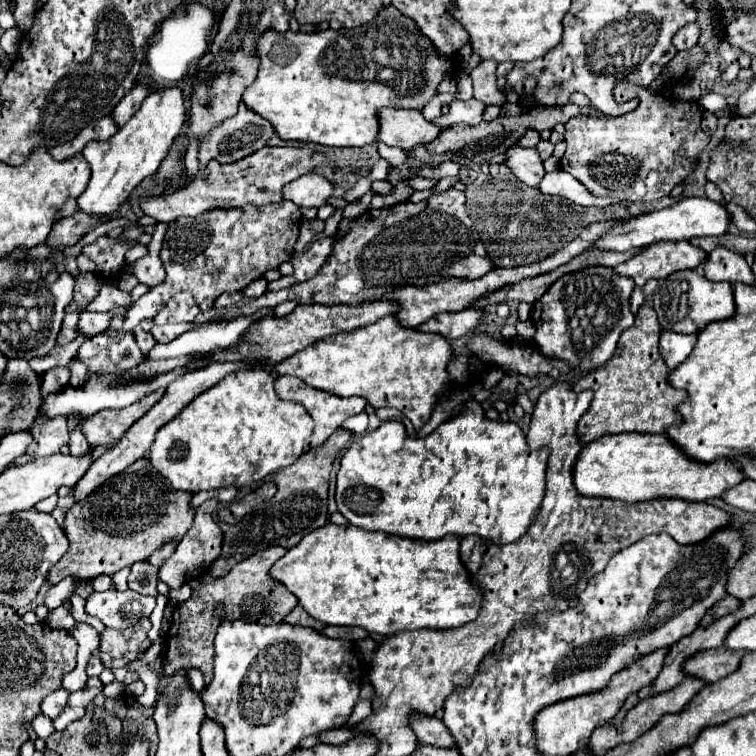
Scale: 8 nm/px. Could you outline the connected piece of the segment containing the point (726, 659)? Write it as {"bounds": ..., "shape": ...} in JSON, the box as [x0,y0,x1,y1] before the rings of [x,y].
{"bounds":[686,648,744,682],"shape":[[[712,648],[694,654],[686,664],[686,674],[702,678],[706,682],[718,682],[720,678],[736,672],[740,668],[744,652],[726,650],[726,648]]]}

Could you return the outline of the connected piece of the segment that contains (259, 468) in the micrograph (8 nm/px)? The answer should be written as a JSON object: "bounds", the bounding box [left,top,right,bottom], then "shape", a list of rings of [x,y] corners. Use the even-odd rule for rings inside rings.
{"bounds":[146,368,312,490],"shape":[[[258,368],[244,370],[228,374],[162,426],[146,458],[176,490],[242,488],[296,462],[304,452],[312,428],[312,416],[308,416],[304,406],[278,398],[270,372]]]}

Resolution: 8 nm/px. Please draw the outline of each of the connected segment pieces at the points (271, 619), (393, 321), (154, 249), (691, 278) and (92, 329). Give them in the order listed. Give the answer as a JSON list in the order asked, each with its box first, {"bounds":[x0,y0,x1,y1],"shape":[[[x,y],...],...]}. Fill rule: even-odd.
[{"bounds":[164,546,296,684],"shape":[[[270,546],[264,548],[262,552],[252,554],[250,558],[242,560],[238,566],[232,568],[230,574],[222,576],[222,578],[212,578],[208,574],[204,574],[204,586],[200,590],[192,590],[192,596],[178,604],[174,608],[174,616],[172,616],[172,628],[168,630],[168,648],[166,648],[166,660],[168,664],[164,666],[166,674],[172,674],[180,668],[198,668],[204,674],[206,684],[212,680],[212,656],[214,656],[214,636],[216,636],[216,622],[212,620],[212,610],[218,602],[222,602],[226,606],[226,618],[228,620],[250,620],[250,622],[264,622],[264,624],[278,624],[282,622],[284,616],[288,616],[296,606],[296,596],[288,594],[288,590],[284,590],[284,586],[280,586],[280,582],[272,582],[268,578],[268,570],[274,566],[274,562],[278,558],[282,558],[288,552],[288,548],[284,546]]]},{"bounds":[276,316,452,430],"shape":[[[384,316],[376,324],[358,328],[350,334],[324,338],[324,342],[286,358],[276,366],[276,374],[296,376],[336,396],[362,396],[374,408],[396,408],[420,430],[430,420],[436,402],[450,388],[446,368],[452,358],[452,342],[442,334],[408,328],[402,326],[398,318]]]},{"bounds":[132,224,168,288],"shape":[[[156,224],[156,230],[152,234],[152,242],[148,244],[148,248],[150,248],[148,256],[144,256],[144,258],[140,258],[140,260],[136,260],[132,264],[132,274],[142,284],[146,284],[150,288],[156,286],[156,284],[160,284],[164,280],[164,276],[166,276],[164,266],[162,266],[162,260],[158,256],[160,248],[162,248],[162,240],[164,240],[166,228],[168,228],[168,224]]]},{"bounds":[654,270,736,334],"shape":[[[694,270],[674,272],[668,278],[658,280],[658,288],[654,292],[654,310],[660,326],[678,334],[698,334],[708,324],[728,320],[736,314],[732,286],[728,282],[708,282]]]},{"bounds":[78,312,114,336],"shape":[[[80,312],[80,322],[78,322],[78,332],[80,334],[88,334],[88,336],[96,336],[104,330],[108,330],[108,322],[114,316],[114,312],[106,312],[106,314],[90,314],[90,312]]]}]

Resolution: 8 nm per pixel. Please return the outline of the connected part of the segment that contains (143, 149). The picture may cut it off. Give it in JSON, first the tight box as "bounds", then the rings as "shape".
{"bounds":[78,86,186,214],"shape":[[[178,86],[154,90],[142,102],[142,108],[110,140],[88,142],[82,154],[90,164],[92,178],[84,194],[78,198],[78,208],[88,214],[112,214],[144,178],[158,170],[186,122],[186,112],[184,96]]]}

